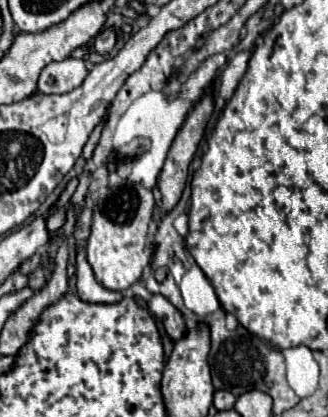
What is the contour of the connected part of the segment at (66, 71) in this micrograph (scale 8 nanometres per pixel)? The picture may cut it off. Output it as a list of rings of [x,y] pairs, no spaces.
[[[63,59],[59,63],[51,63],[41,71],[37,91],[39,93],[53,93],[53,95],[65,95],[67,91],[73,91],[83,83],[89,69],[83,59]]]

